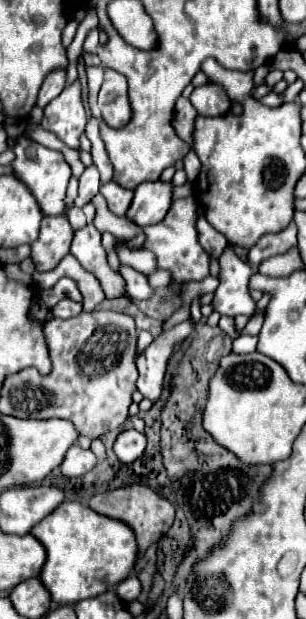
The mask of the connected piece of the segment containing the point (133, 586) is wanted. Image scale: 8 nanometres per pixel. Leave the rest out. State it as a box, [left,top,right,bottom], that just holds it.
[116,575,142,601]

